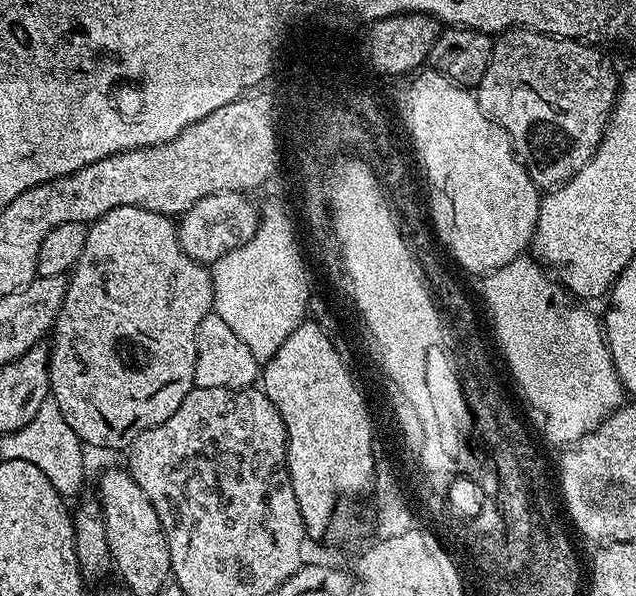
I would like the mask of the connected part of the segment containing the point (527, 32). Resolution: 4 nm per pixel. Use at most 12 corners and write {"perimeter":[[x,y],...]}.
{"perimeter":[[531,28],[477,85],[541,190],[603,141],[620,77],[600,49]]}

